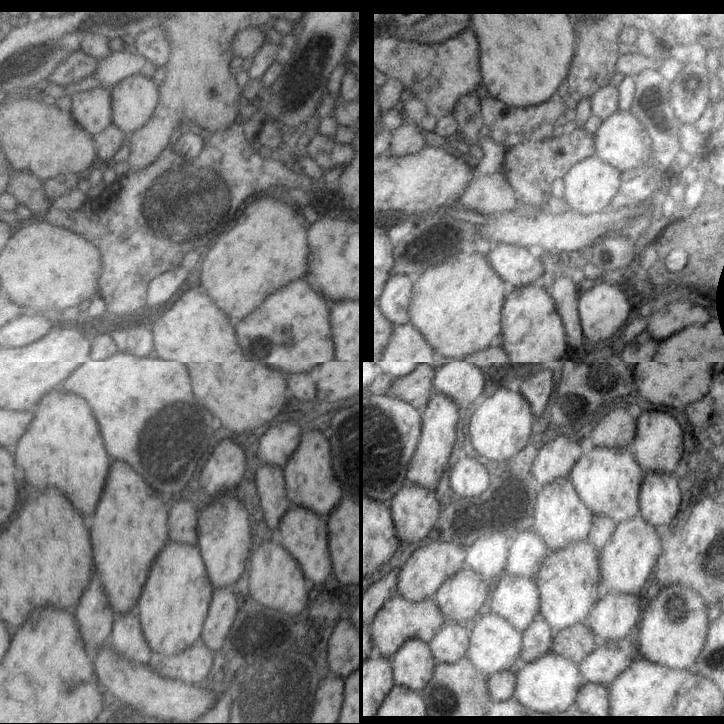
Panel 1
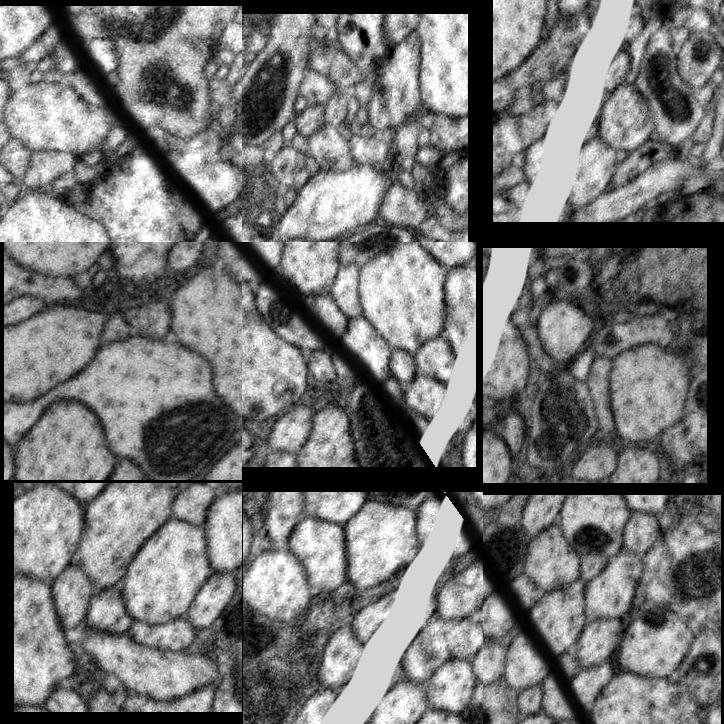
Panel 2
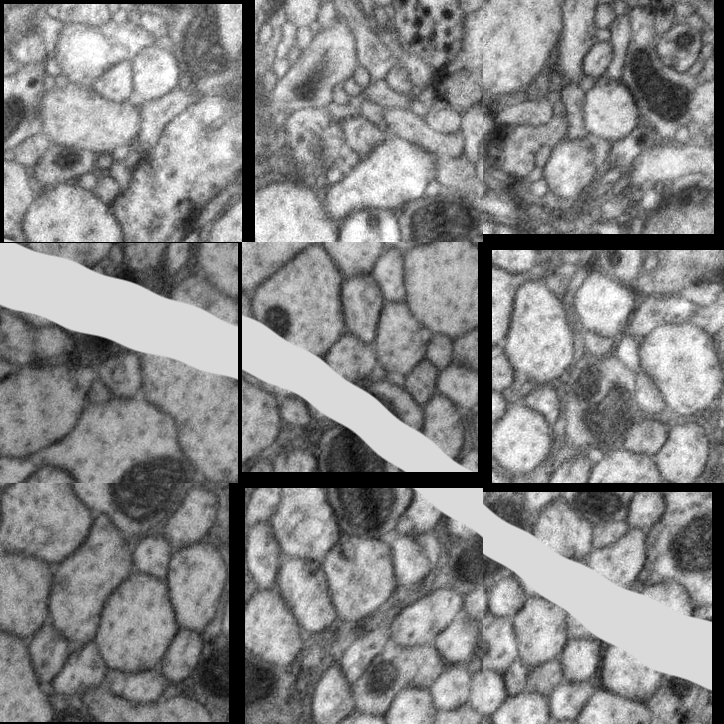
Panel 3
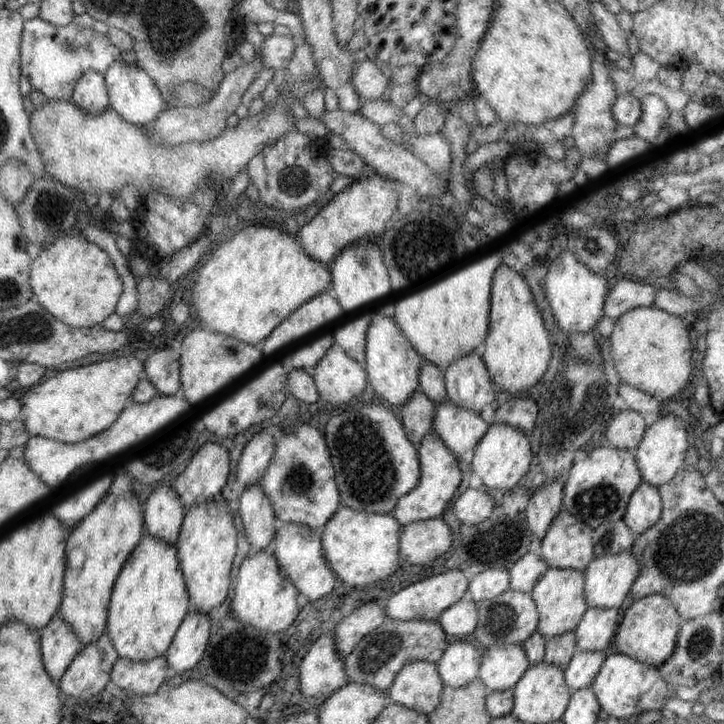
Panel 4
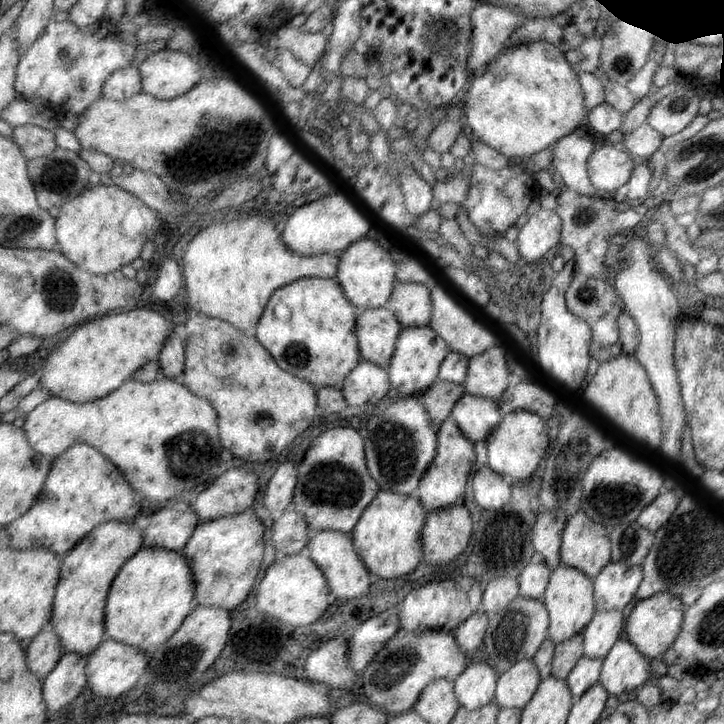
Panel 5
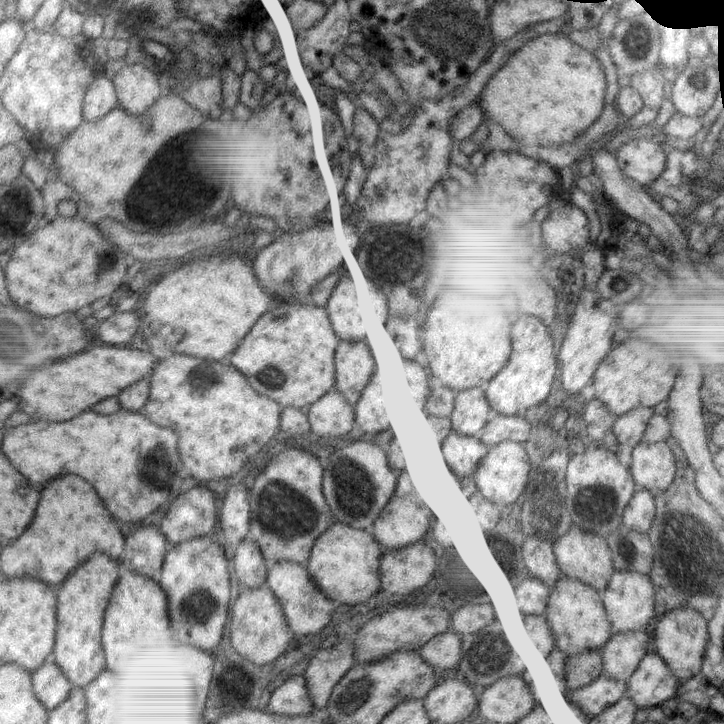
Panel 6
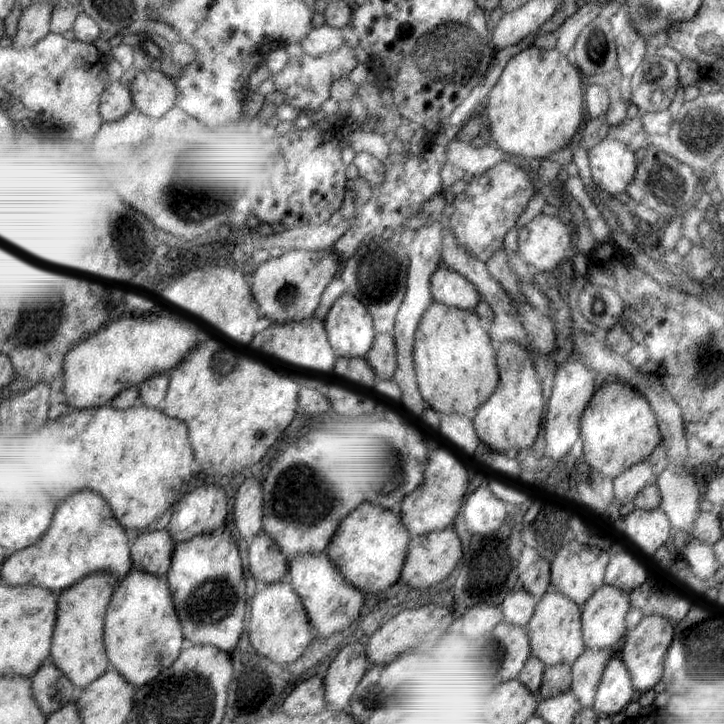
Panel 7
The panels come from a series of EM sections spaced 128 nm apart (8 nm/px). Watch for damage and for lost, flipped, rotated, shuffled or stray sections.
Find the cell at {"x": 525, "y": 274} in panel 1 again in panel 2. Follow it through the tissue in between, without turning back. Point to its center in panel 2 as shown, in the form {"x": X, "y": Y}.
{"x": 451, "y": 246}

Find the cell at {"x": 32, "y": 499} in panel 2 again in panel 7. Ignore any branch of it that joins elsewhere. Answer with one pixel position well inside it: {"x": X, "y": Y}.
{"x": 8, "y": 630}

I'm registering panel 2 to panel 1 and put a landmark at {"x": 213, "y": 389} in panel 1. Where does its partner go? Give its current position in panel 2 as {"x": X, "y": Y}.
{"x": 241, "y": 379}

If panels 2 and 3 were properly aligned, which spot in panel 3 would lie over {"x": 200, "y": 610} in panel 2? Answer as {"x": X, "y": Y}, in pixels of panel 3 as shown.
{"x": 176, "y": 657}

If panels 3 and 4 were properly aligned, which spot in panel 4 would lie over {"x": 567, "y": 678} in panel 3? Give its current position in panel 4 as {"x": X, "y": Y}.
{"x": 588, "y": 639}

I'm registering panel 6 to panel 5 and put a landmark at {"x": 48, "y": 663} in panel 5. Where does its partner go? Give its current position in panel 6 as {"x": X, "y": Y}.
{"x": 59, "y": 684}

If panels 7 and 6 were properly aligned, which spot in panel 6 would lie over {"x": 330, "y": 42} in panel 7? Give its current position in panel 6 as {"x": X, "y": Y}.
{"x": 325, "y": 14}

